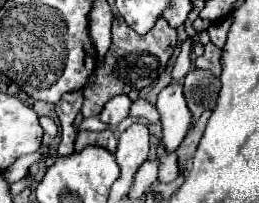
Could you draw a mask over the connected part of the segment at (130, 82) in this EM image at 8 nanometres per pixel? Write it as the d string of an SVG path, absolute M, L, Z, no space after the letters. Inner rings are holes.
M117 16L113 20L113 42L109 52L105 54L105 62L101 68L95 70L93 86L83 90L83 96L85 96L85 102L81 108L83 118L99 116L103 106L117 94L129 94L131 90L141 90L151 86L159 78L159 74L165 70L175 44L177 44L177 30L171 28L163 18L157 20L151 32L139 36L131 30L131 26L127 26L127 22L121 16Z

